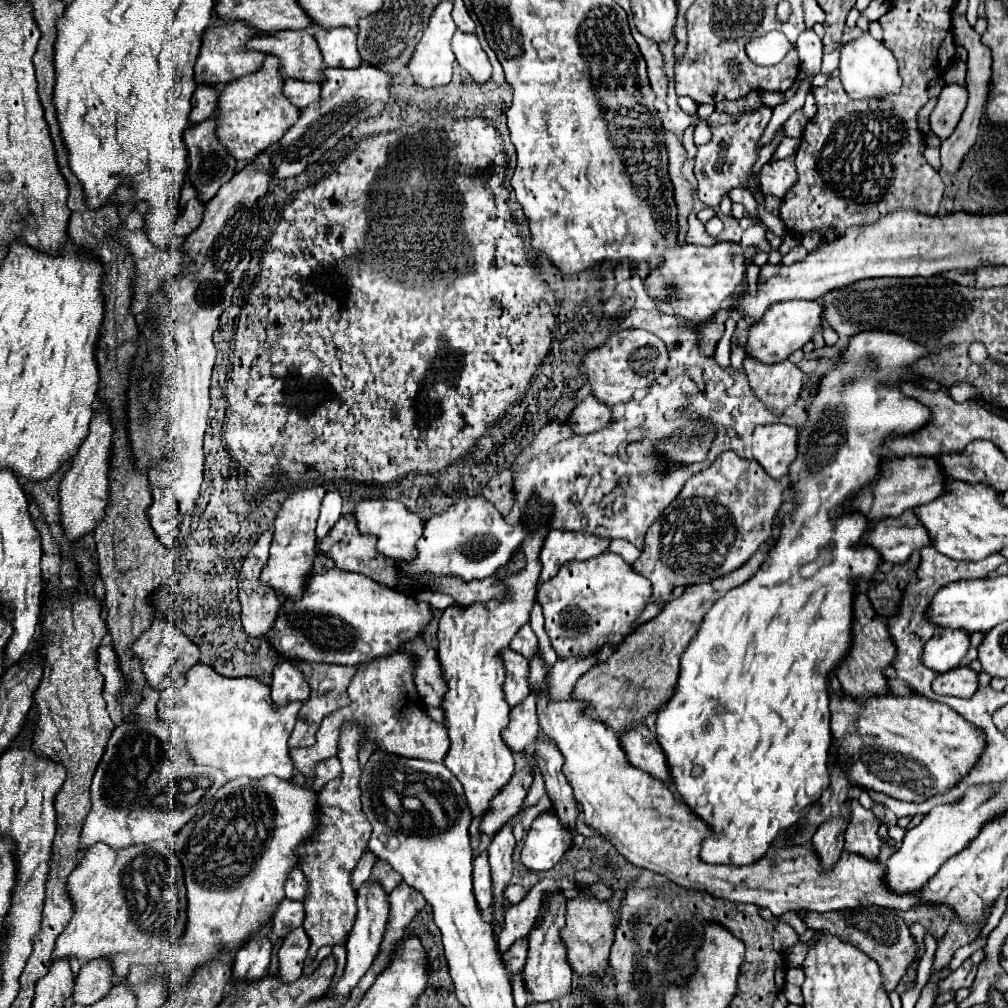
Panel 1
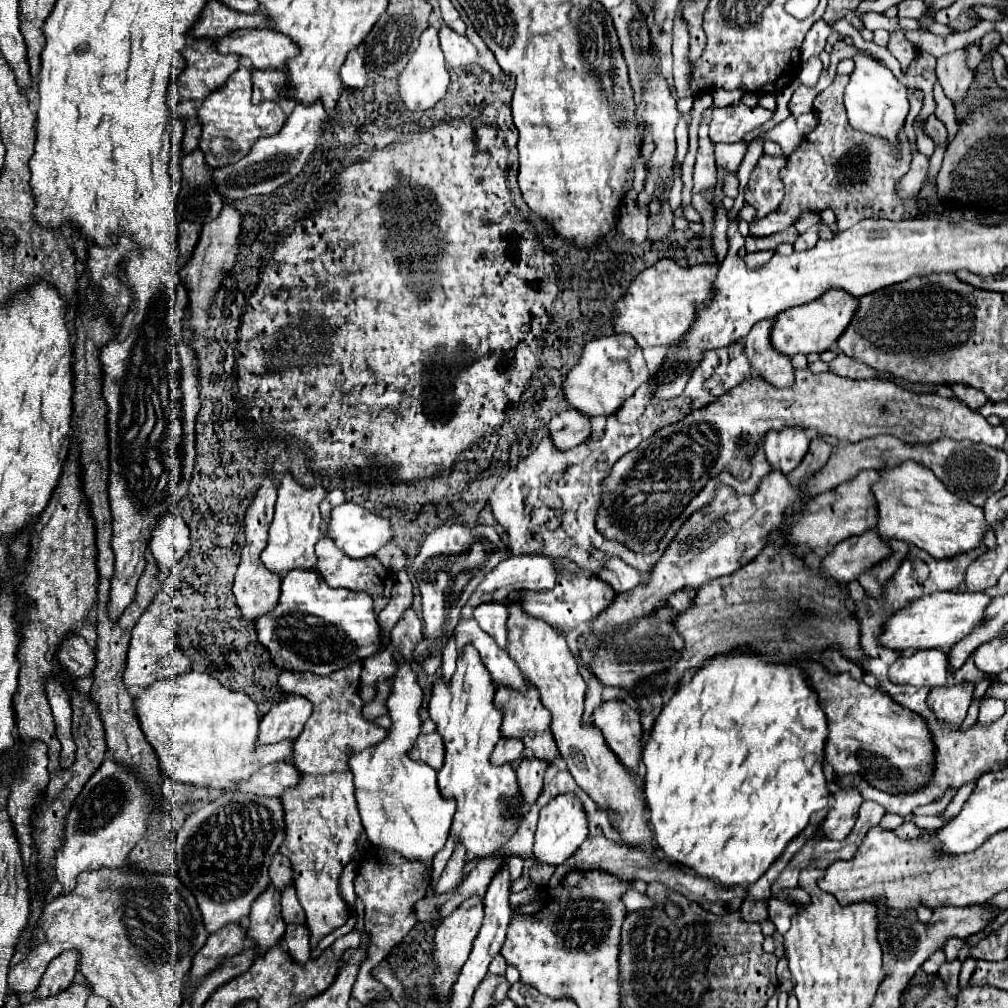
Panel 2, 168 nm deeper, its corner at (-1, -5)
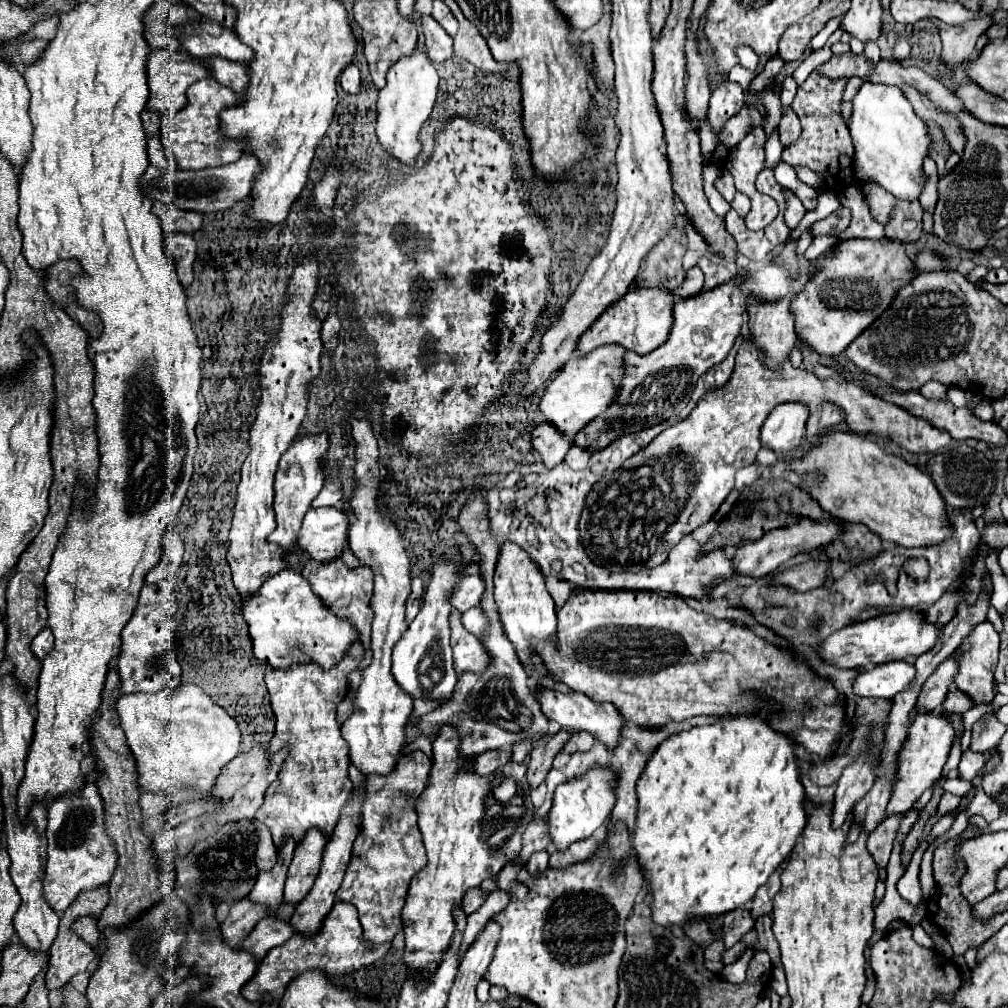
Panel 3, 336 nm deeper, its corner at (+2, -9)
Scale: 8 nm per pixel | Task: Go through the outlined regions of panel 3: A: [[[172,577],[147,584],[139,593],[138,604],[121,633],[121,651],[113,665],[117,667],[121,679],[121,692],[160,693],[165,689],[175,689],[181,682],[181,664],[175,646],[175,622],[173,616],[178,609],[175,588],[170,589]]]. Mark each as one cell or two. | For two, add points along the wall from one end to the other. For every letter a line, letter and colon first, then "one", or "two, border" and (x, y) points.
A: one

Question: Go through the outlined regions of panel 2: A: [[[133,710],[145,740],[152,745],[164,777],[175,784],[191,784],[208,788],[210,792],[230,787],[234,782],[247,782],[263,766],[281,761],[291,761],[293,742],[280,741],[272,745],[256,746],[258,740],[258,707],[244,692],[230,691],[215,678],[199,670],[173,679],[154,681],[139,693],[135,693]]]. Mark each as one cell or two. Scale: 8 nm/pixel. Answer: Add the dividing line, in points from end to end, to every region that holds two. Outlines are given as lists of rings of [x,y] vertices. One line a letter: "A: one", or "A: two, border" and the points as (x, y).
A: one

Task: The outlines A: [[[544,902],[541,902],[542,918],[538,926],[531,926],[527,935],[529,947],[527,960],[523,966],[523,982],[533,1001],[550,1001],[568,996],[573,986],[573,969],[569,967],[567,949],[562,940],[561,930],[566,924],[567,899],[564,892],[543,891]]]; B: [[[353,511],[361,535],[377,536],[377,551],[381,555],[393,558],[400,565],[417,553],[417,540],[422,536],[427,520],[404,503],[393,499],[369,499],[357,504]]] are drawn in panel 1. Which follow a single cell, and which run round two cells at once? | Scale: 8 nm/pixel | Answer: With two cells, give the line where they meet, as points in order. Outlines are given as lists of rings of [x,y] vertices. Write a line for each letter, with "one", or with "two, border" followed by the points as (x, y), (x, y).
A: one
B: one

